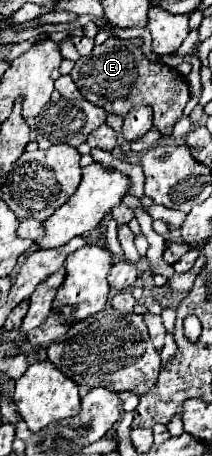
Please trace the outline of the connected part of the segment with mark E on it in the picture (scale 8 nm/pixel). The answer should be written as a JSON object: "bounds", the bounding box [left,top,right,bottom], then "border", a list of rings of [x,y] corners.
{"bounds":[70,38,190,134],"border":[[[108,38],[88,56],[82,56],[72,68],[70,76],[76,82],[82,98],[86,98],[90,104],[104,108],[112,116],[126,116],[134,104],[148,104],[154,110],[154,126],[162,134],[172,134],[174,124],[178,122],[184,112],[184,106],[190,100],[188,82],[178,70],[162,62],[146,60],[140,50],[140,44],[140,38],[134,40],[134,46],[132,40]]]}

